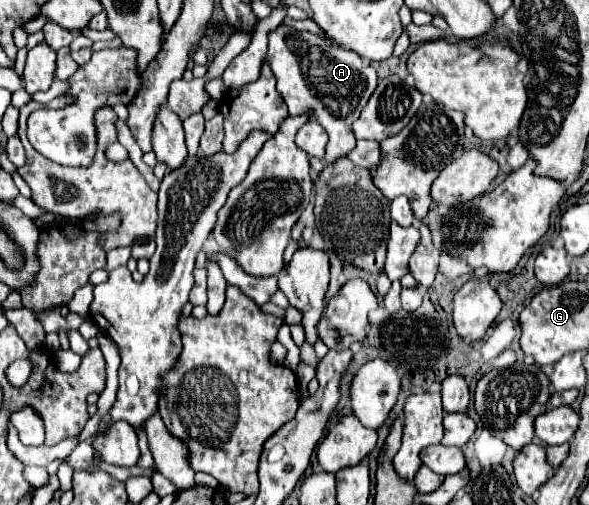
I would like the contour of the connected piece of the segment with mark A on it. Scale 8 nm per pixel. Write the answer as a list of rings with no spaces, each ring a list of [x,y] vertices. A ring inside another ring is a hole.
[[[278,25],[268,33],[266,61],[278,79],[278,91],[282,93],[288,113],[302,115],[312,111],[316,121],[326,129],[330,141],[324,161],[338,161],[356,147],[352,123],[360,117],[372,91],[376,89],[376,71],[354,51],[328,45],[314,33],[296,31],[288,25]]]

